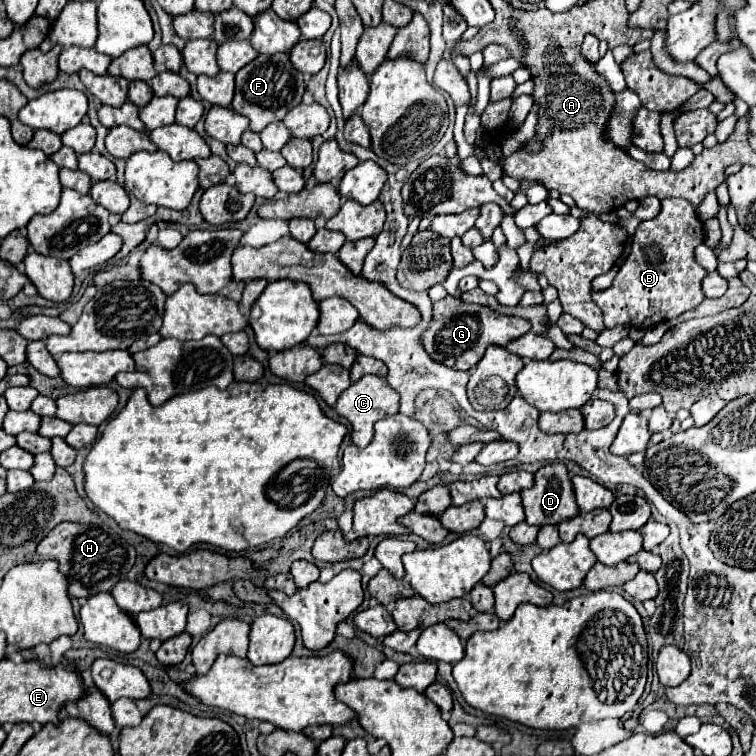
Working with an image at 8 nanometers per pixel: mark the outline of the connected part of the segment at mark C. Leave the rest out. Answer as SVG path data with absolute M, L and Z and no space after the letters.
M367 374L359 382L353 382L347 390L343 390L343 394L339 396L339 400L335 404L335 410L339 416L349 420L353 444L359 448L365 448L365 446L369 446L369 442L373 440L373 434L375 434L373 424L381 418L387 418L387 416L393 416L399 412L399 394L387 384L385 378Z

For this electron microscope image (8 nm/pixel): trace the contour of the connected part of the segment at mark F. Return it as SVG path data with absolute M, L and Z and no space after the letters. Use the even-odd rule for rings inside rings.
M259 54L255 62L247 64L239 74L235 76L235 98L233 98L233 110L247 116L251 120L249 128L253 132L261 132L267 124L283 120L287 110L295 108L301 102L305 90L303 74L293 68L289 62L289 54Z

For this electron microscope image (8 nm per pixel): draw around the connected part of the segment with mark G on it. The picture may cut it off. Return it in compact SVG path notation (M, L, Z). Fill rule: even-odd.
M445 296L439 302L433 302L433 320L429 328L423 332L423 346L431 354L431 358L455 368L469 370L473 368L485 354L485 348L491 344L507 346L511 340L527 334L531 330L531 322L521 316L505 316L493 312L481 304L467 304L455 296Z

